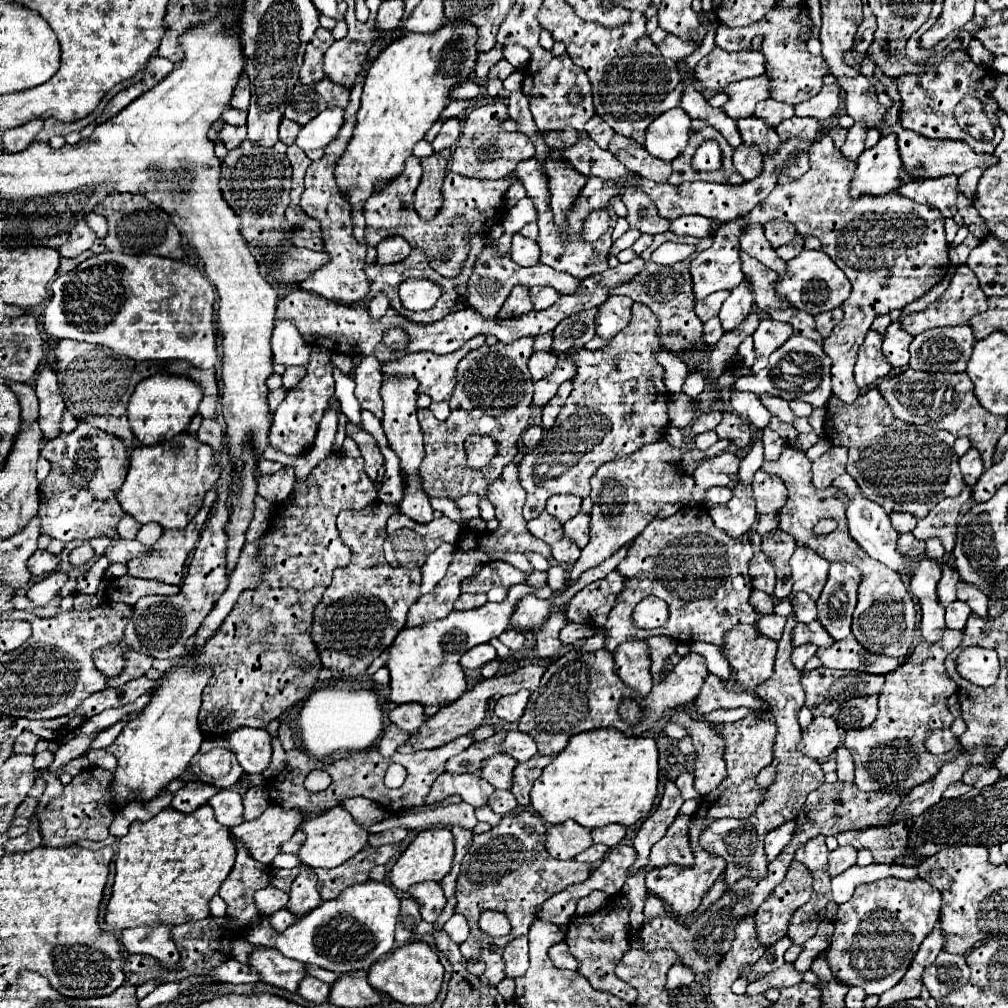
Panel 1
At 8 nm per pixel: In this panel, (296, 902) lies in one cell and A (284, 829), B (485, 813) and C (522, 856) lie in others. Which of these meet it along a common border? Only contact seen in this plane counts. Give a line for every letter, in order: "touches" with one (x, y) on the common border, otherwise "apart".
A: apart
B: apart
C: apart

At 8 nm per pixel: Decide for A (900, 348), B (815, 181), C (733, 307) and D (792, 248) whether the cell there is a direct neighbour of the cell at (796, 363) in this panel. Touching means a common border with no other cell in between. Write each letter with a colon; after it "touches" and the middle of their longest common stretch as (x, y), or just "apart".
A: apart
B: touches (830, 367)
C: apart
D: apart

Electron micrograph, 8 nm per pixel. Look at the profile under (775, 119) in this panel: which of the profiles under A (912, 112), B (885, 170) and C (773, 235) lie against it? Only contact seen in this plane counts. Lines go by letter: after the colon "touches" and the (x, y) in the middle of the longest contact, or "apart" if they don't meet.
A: apart
B: apart
C: apart

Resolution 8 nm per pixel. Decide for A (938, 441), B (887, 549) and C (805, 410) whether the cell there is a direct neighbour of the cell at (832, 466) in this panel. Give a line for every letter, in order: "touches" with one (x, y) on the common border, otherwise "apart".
A: touches (847, 454)
B: touches (836, 477)
C: apart

